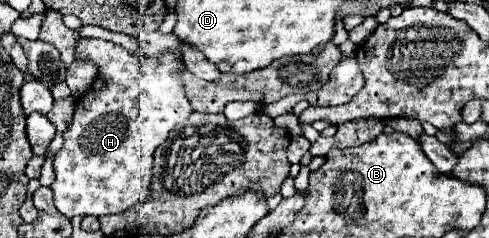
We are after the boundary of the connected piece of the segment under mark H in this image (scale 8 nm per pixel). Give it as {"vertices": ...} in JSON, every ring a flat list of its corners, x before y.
{"vertices":[[89,37,77,39,75,59,97,65,97,79,95,85,77,101,73,121,63,133,63,149,55,155,53,161,55,181,51,191,55,195,55,207,69,219,77,215,101,217,111,213,125,213,135,203,147,201,155,149,167,139,175,125,183,123,193,113,181,81,183,59,175,51,165,51,157,57,137,57,121,45]]}

